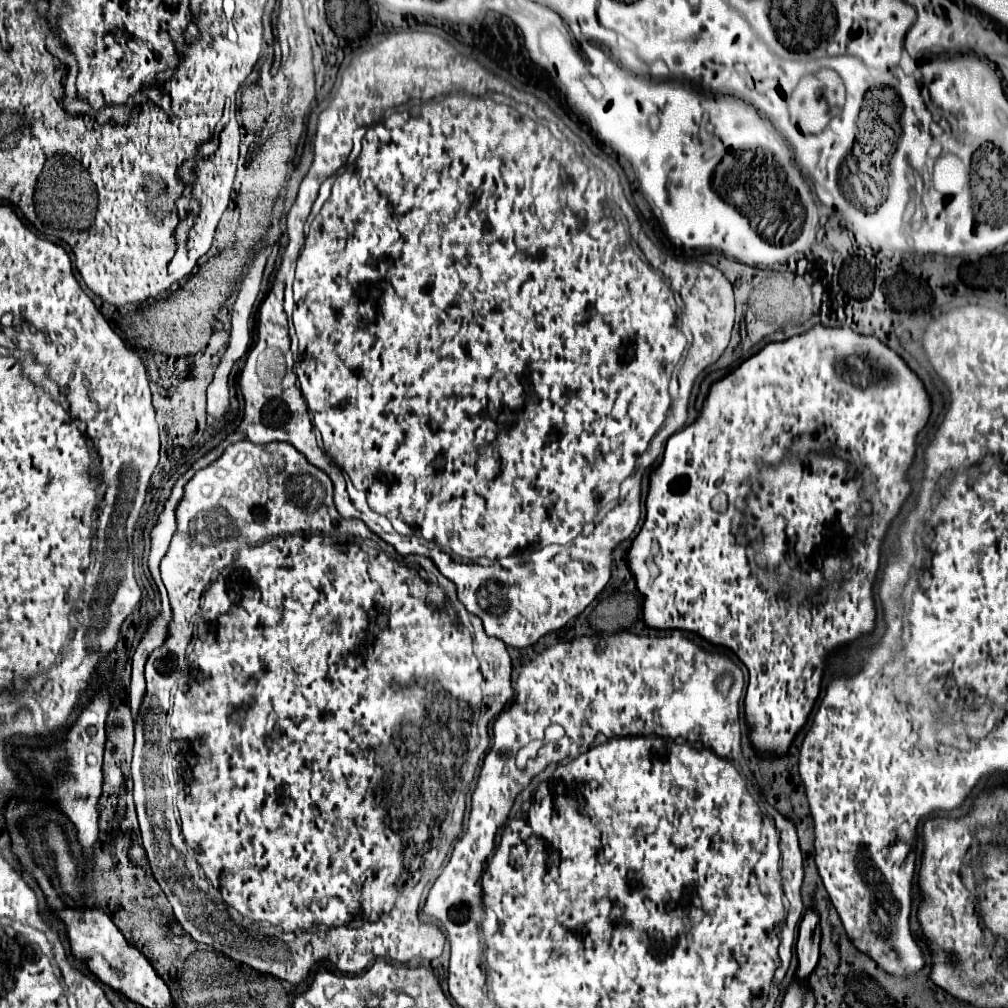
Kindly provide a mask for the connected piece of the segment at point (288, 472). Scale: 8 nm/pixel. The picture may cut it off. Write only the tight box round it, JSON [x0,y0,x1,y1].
[132,441,514,983]

